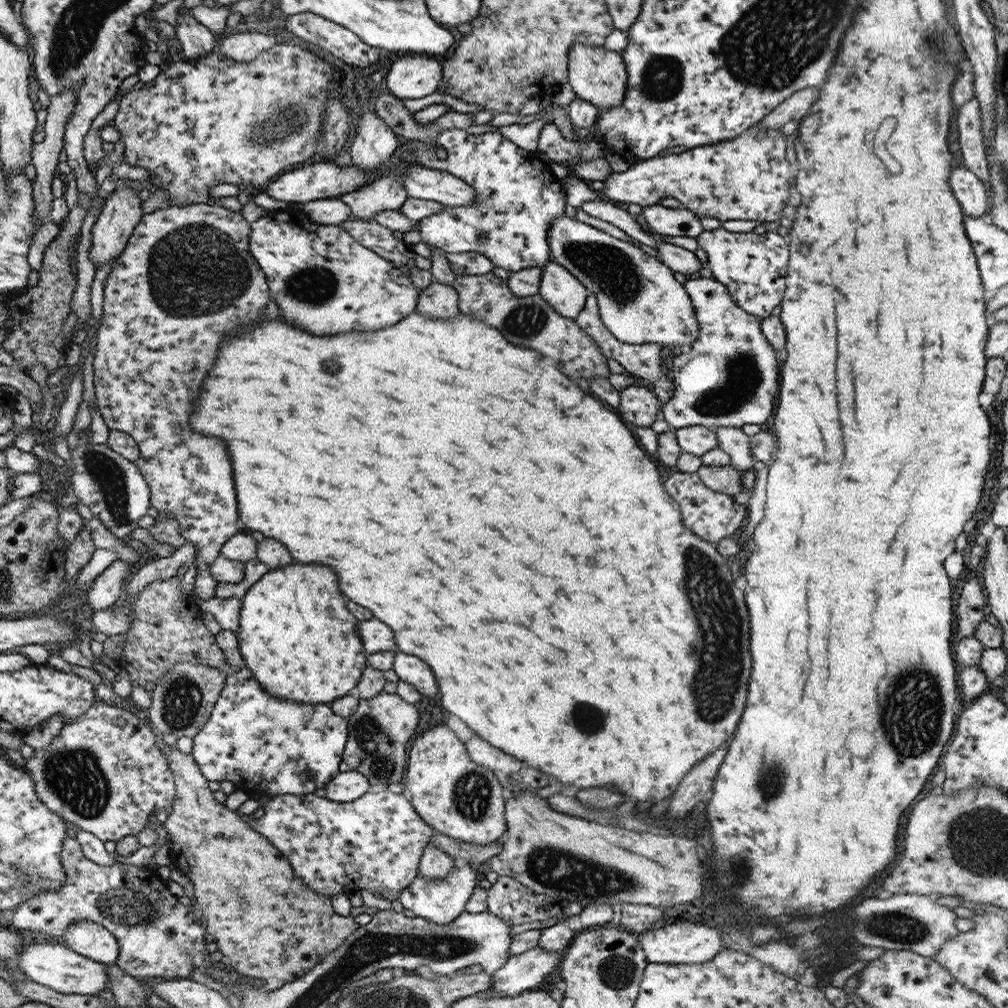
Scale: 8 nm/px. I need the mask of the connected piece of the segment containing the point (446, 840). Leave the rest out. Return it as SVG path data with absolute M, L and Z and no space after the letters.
M437 833L432 835L430 843L434 843L436 847L442 849L459 863L480 864L500 854L506 838L507 833L504 833L504 836L500 837L500 840L494 843L488 845L474 845Z

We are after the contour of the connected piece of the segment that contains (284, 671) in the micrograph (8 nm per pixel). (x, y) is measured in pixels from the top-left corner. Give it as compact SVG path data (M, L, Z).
M290 564L278 569L269 570L256 583L248 589L243 599L241 599L241 611L239 614L239 628L236 636L239 642L239 650L244 660L245 667L256 672L255 679L262 684L264 691L276 695L283 699L293 700L306 704L330 704L338 697L348 696L348 692L356 686L358 680L362 680L362 670L367 667L368 653L366 648L362 648L360 632L358 632L358 620L350 614L346 608L346 598L342 596L338 588L338 576L330 566L320 566L320 564Z

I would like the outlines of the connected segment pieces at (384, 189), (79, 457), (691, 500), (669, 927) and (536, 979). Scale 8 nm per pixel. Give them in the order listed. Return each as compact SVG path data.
M404 161L399 170L392 175L383 176L382 179L364 186L361 190L341 194L338 198L350 209L352 218L372 221L374 216L384 210L399 210L406 198L406 190L402 187L401 176L407 172L407 168L414 162Z
M80 444L71 452L72 488L78 500L114 533L125 538L138 527L138 520L151 513L151 487L137 464L100 444Z
M678 471L671 475L664 483L664 490L676 501L679 506L682 522L686 529L698 535L711 544L726 538L738 538L743 530L746 506L737 503L732 496L710 490L697 472L685 473Z
M678 918L662 922L652 930L644 930L637 936L648 963L700 964L711 961L718 951L726 947L722 942L722 935L720 940L718 930L699 924L690 924L690 922L676 922L676 920Z
M536 946L511 956L492 977L492 994L500 998L515 997L534 988L560 966L563 952L547 952Z

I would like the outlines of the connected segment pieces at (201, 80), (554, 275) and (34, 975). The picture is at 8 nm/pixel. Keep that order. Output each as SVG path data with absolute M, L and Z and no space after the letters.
M280 43L272 46L268 50L261 52L254 57L253 61L236 61L229 55L224 55L219 48L214 48L211 53L204 57L198 57L194 61L178 61L166 65L164 70L148 83L141 83L138 87L130 90L120 101L118 113L114 119L114 127L120 132L122 142L124 142L124 160L123 162L130 166L142 166L150 171L150 183L168 192L168 201L164 207L187 206L192 204L211 205L215 199L210 196L210 188L220 184L232 184L237 187L240 184L253 184L254 188L262 188L262 184L268 184L272 176L282 175L284 170L290 166L308 160L318 152L318 136L322 134L324 124L324 114L327 112L328 96L330 96L330 78L334 74L334 68L324 62L322 57L318 58L316 54L308 49L292 43Z
M550 260L543 268L538 294L560 315L576 318L583 310L590 292L556 261Z
M58 942L26 944L16 958L18 958L18 966L28 975L29 980L51 987L52 990L62 994L96 995L98 992L111 990L106 963L78 954Z

